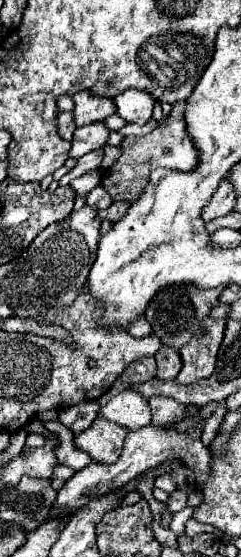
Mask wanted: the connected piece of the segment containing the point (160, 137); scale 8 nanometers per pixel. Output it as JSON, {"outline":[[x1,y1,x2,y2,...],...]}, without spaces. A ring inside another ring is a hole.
{"outline":[[176,102,172,112,166,116,166,120,160,126,156,126,150,134,126,136,120,142,120,148,122,148,120,158,102,176,102,186,104,190,108,190,112,200,132,202,144,190,148,182,148,174,154,168,172,168,172,170,182,170,182,172,190,172,196,168,198,150,184,126,184,106,186,106,184,102]]}

